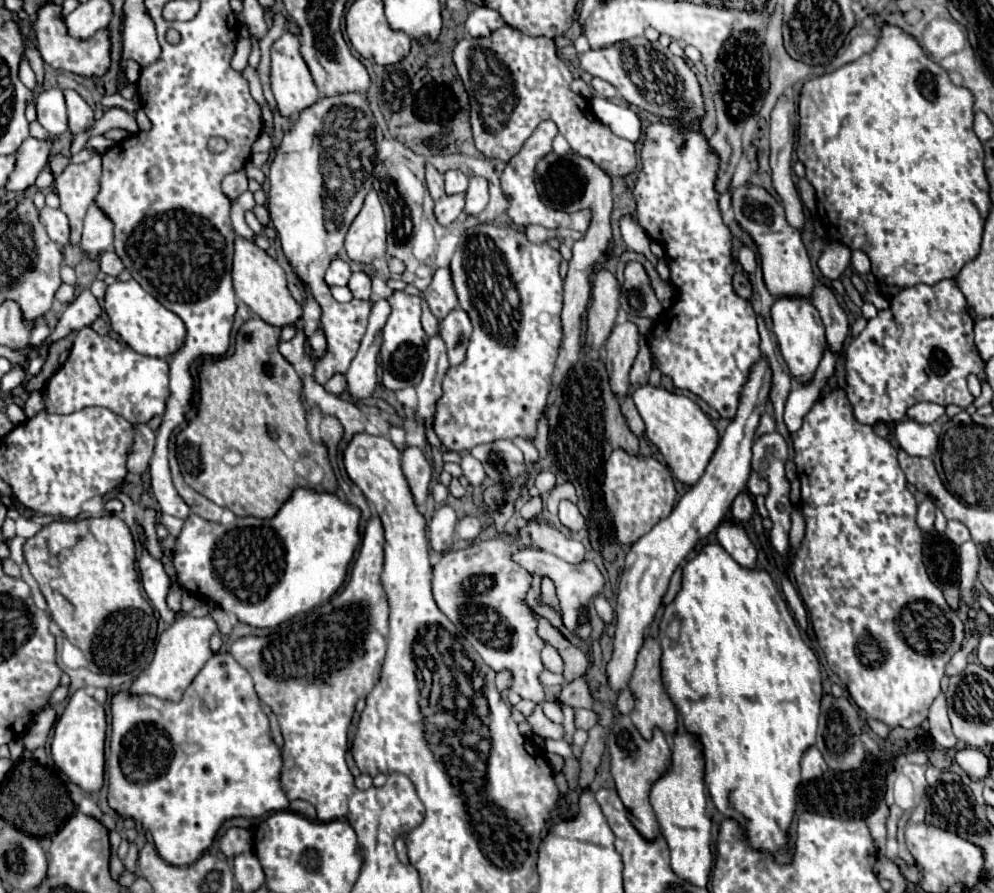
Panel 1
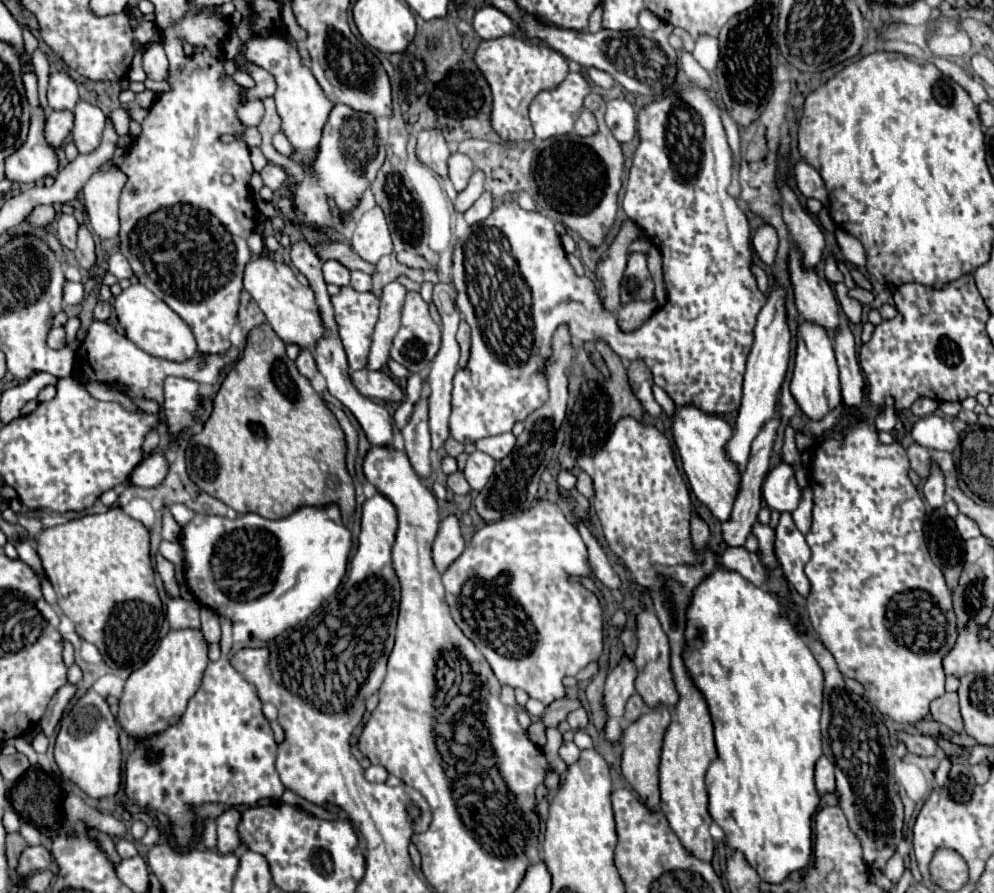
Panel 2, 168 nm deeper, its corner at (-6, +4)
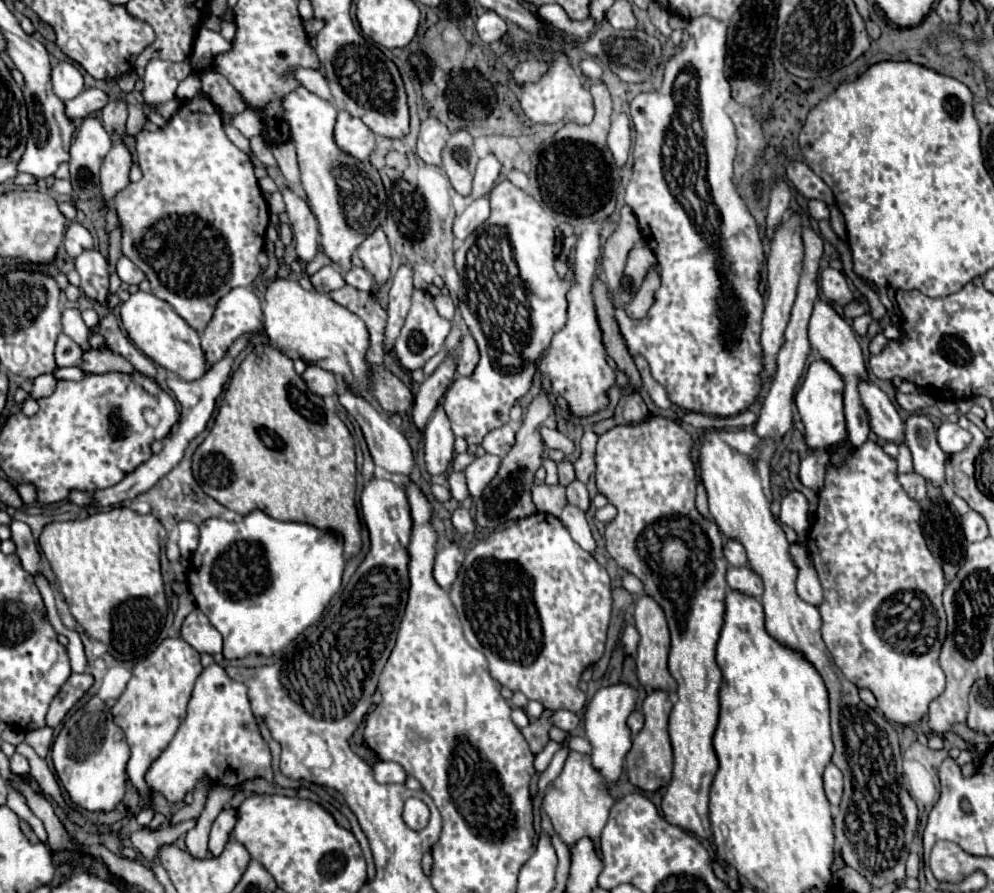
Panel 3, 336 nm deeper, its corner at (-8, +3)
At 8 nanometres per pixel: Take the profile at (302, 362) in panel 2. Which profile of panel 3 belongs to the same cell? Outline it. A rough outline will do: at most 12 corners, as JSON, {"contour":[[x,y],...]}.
{"contour":[[306,366],[302,380],[318,396],[338,388],[334,374]]}

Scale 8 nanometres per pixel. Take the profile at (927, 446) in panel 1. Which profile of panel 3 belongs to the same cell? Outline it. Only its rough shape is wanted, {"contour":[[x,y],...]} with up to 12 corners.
{"contour":[[942,422],[936,430],[946,454],[962,452],[972,434],[954,422]]}

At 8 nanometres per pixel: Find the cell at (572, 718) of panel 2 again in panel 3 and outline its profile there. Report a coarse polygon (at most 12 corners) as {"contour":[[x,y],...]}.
{"contour":[[558,710],[552,724],[572,732],[580,718],[570,710]]}

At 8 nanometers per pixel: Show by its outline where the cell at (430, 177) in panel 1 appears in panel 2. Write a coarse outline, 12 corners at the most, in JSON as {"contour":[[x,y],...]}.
{"contour":[[420,131],[416,157],[444,179],[450,149],[440,131]]}

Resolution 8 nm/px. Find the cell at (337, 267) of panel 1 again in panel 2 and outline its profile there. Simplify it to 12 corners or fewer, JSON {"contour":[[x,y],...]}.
{"contour":[[338,261],[322,265],[324,281],[350,285],[350,271]]}

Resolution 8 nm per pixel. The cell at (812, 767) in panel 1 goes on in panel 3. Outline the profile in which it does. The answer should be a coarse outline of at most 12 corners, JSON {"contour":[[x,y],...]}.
{"contour":[[834,764],[824,770],[824,790],[830,804],[842,798],[842,772]]}

